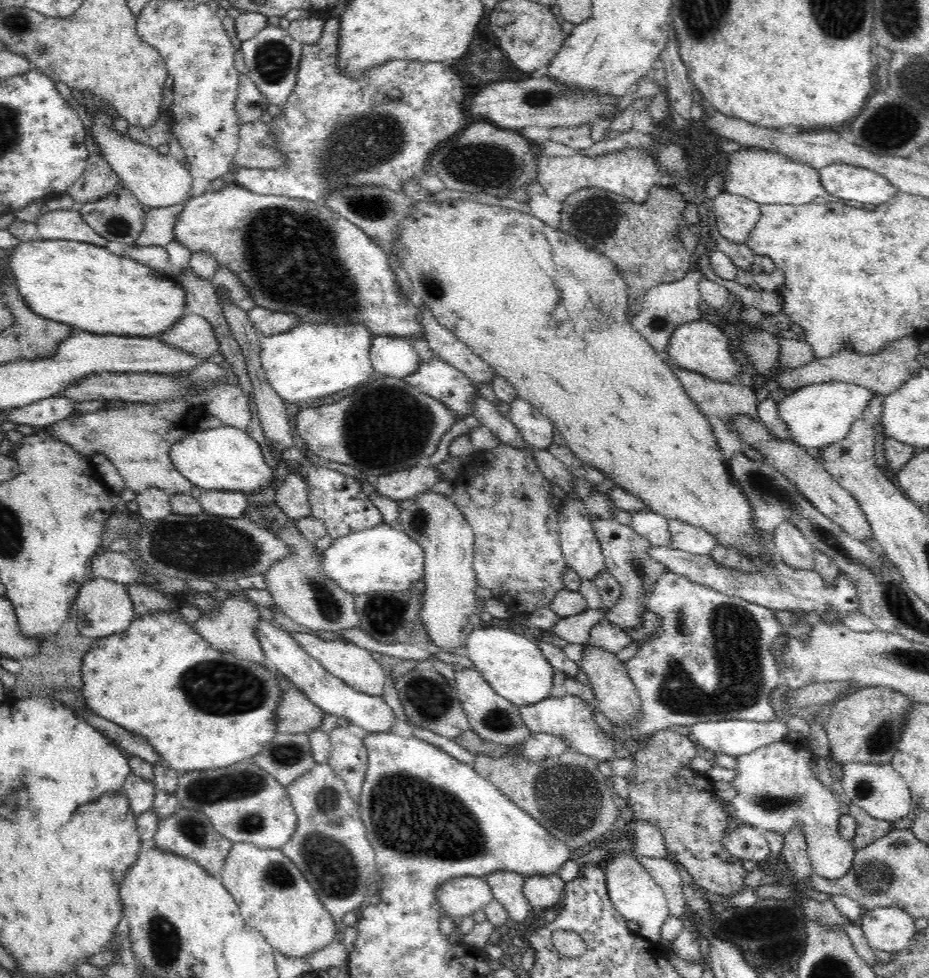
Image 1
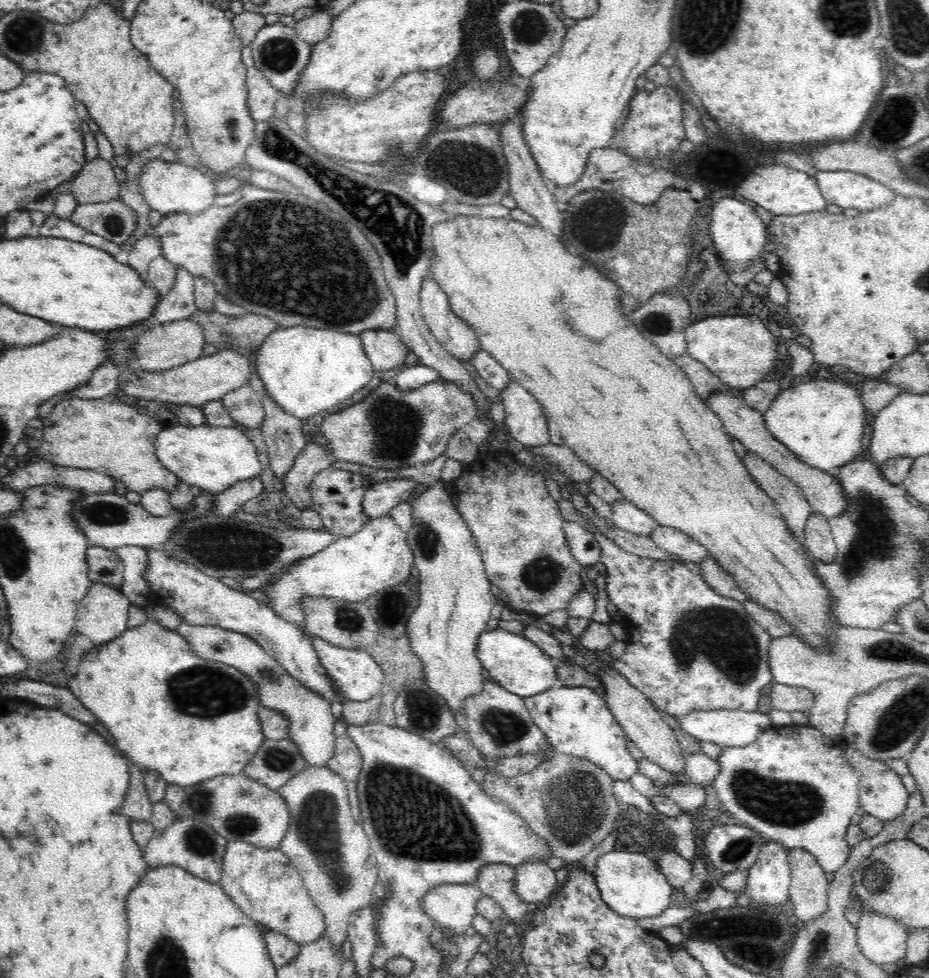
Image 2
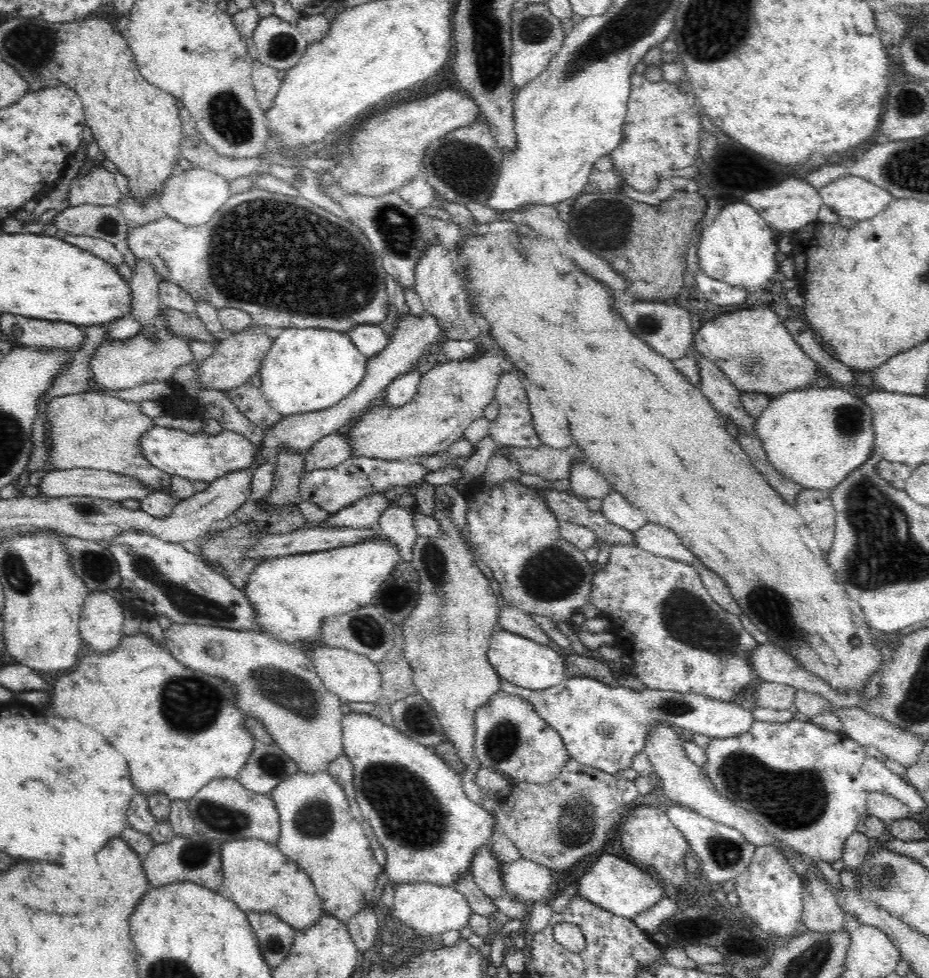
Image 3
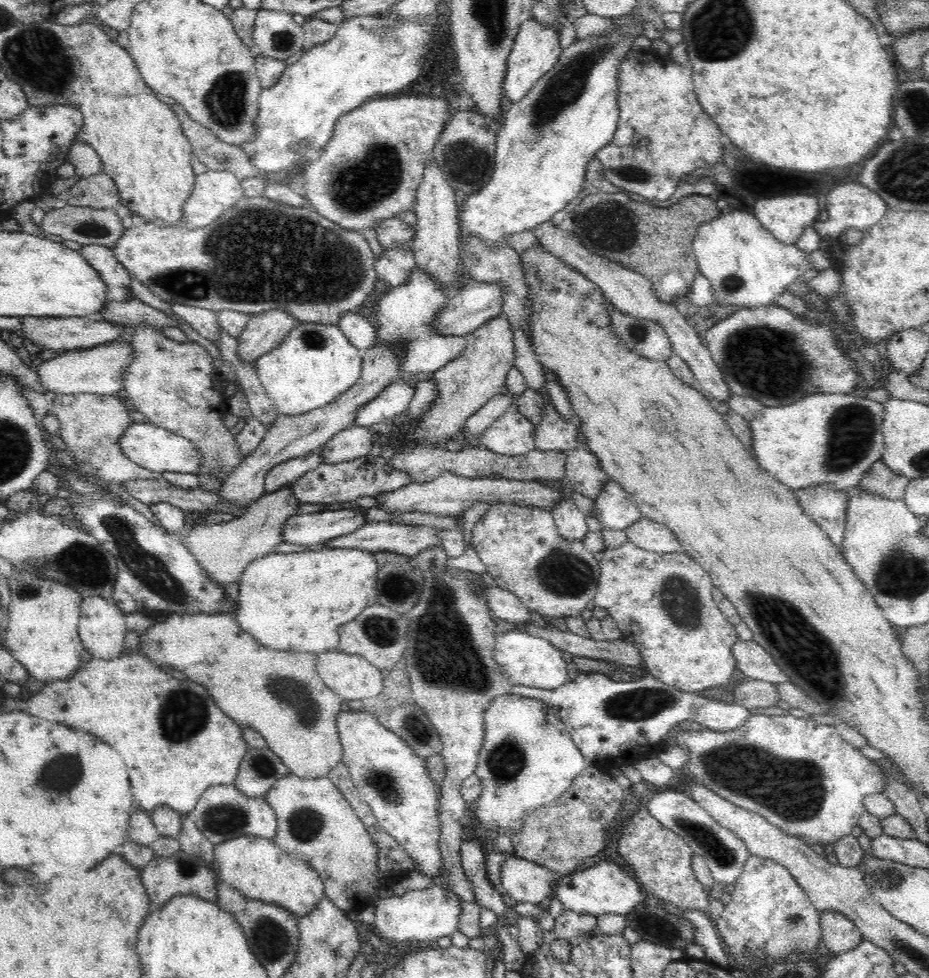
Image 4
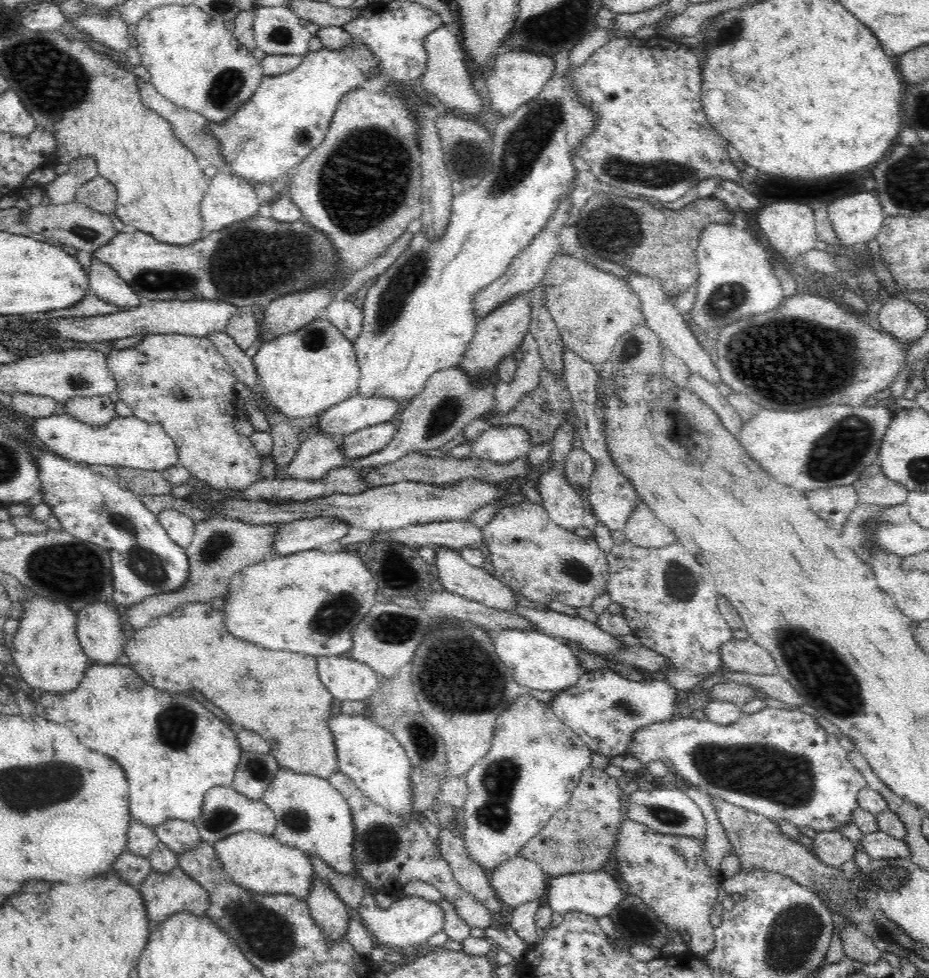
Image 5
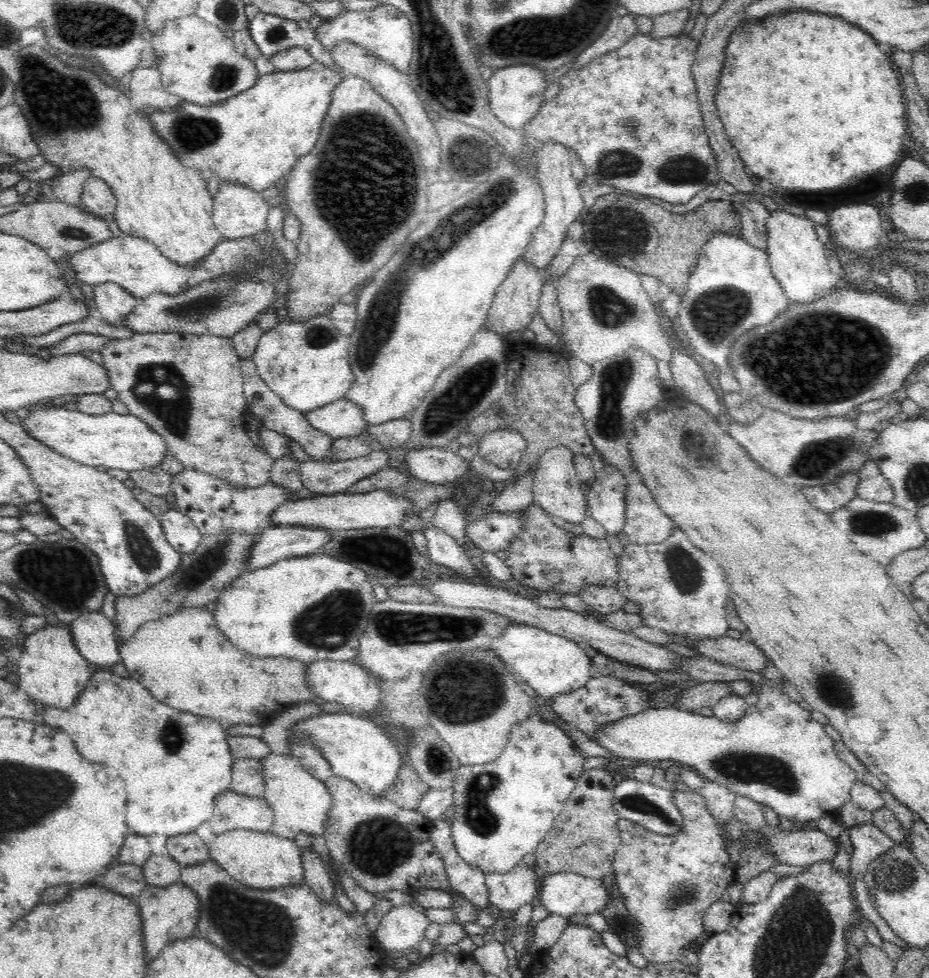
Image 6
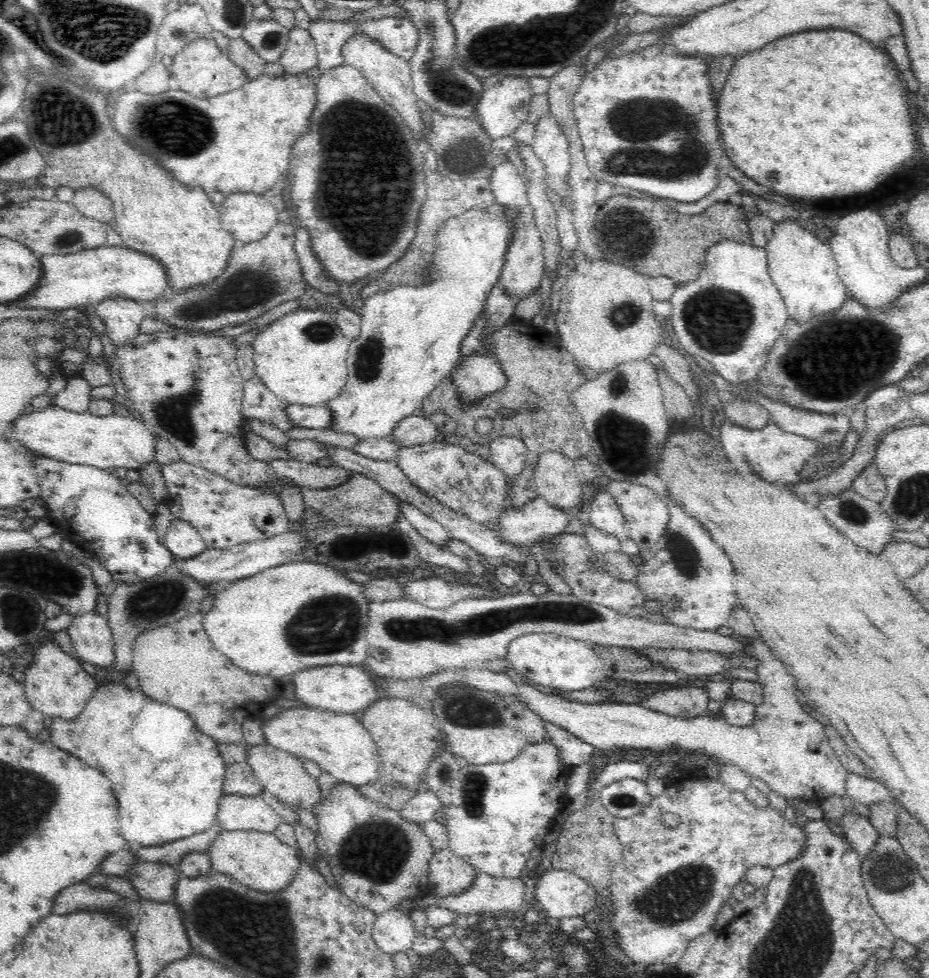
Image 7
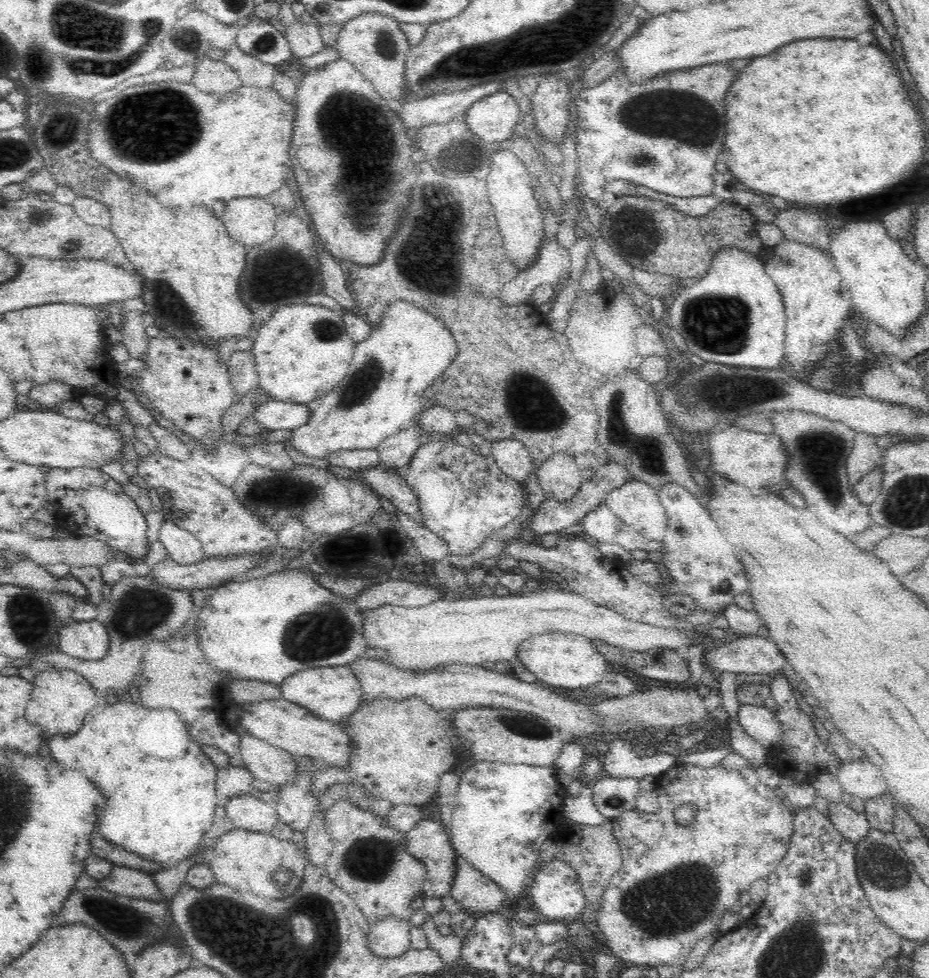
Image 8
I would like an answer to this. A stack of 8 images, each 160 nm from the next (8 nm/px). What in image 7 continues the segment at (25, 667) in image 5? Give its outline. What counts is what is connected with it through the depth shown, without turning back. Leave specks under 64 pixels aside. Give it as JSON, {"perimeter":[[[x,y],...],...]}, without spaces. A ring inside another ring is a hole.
{"perimeter":[[[50,637],[44,639],[40,646],[42,648],[34,650],[34,660],[25,670],[26,680],[23,685],[26,698],[34,710],[46,716],[74,720],[92,698],[98,682],[82,669],[80,661],[62,651]]]}

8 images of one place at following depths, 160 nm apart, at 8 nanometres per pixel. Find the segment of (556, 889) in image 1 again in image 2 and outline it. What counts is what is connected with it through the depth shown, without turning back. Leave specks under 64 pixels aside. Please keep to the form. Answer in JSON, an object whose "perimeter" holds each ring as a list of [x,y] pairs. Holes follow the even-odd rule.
{"perimeter":[[[542,861],[520,863],[515,867],[514,889],[524,903],[544,902],[556,891],[554,869]]]}

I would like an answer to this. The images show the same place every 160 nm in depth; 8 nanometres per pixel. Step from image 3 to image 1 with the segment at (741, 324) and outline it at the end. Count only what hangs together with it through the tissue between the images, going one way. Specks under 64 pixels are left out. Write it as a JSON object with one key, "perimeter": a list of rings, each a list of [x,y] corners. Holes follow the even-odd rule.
{"perimeter":[[[701,318],[681,324],[674,330],[670,338],[670,346],[666,350],[668,364],[674,363],[684,369],[696,371],[705,377],[720,382],[737,382],[736,376],[742,372],[742,366],[730,352],[730,334],[723,332],[721,327]]]}

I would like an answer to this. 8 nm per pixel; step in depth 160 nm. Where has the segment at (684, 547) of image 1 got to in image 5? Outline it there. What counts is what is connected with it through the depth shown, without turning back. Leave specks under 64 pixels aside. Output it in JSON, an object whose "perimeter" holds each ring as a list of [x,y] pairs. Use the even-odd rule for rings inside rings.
{"perimeter":[[[640,498],[623,531],[627,541],[642,548],[664,548],[675,543],[672,530],[666,528]]]}

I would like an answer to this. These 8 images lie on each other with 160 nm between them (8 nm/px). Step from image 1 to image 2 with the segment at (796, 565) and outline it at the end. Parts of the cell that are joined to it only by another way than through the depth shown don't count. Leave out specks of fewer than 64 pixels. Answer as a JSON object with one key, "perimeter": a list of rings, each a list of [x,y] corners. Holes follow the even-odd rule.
{"perimeter":[[[747,450],[743,464],[753,476],[754,481],[780,507],[786,519],[788,531],[792,532],[797,542],[808,551],[805,544],[805,524],[811,510],[809,502],[804,498],[804,493],[800,492],[800,487],[794,485],[794,482],[775,470],[755,452]]]}

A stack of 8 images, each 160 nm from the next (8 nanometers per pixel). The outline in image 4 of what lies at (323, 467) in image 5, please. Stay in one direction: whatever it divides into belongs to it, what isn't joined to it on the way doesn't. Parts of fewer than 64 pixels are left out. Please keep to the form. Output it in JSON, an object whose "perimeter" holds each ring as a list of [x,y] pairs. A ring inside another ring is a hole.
{"perimeter":[[[322,448],[316,449],[314,453],[300,456],[278,464],[268,475],[265,477],[263,483],[266,493],[273,493],[288,484],[293,483],[298,478],[304,476],[309,471],[315,470],[321,466],[325,461],[322,458]]]}

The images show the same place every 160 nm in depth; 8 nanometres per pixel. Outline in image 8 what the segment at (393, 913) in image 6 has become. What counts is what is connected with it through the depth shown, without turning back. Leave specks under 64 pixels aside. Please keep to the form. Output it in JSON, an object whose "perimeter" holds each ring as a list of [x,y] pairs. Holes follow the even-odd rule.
{"perimeter":[[[399,917],[384,918],[379,924],[372,925],[368,933],[368,949],[381,958],[395,958],[410,949],[412,922]]]}

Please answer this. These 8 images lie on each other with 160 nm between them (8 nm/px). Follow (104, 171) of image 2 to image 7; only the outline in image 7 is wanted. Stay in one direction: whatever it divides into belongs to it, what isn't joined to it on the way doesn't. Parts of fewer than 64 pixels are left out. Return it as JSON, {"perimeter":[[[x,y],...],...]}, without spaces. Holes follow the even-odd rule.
{"perimeter":[[[93,186],[75,191],[72,203],[84,216],[108,222],[114,216],[114,206],[103,192]]]}

